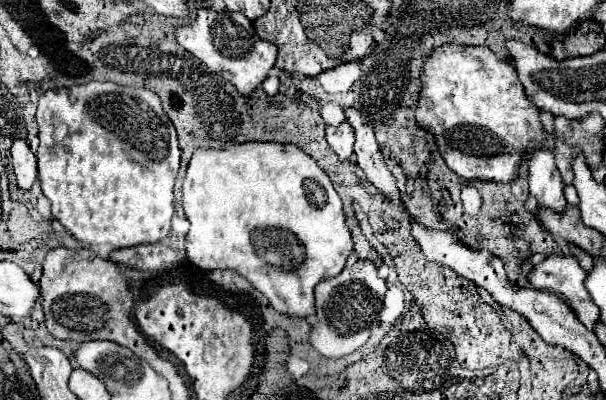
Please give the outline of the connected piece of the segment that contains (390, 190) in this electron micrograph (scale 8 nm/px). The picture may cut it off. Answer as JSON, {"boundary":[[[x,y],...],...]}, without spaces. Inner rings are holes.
{"boundary":[[[347,108],[345,110],[347,122],[353,126],[355,130],[355,162],[359,164],[359,168],[365,172],[365,176],[369,178],[369,182],[395,206],[403,206],[401,200],[401,192],[397,188],[397,180],[395,176],[389,172],[389,168],[385,166],[385,160],[379,152],[379,146],[375,142],[373,136],[373,128],[369,124],[363,122],[361,112],[355,108]]]}

